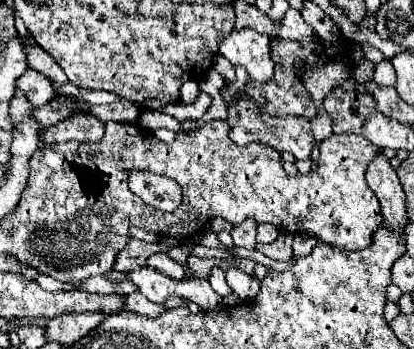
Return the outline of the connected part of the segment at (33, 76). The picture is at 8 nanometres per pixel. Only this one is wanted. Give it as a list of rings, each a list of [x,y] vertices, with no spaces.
[[[28,68],[26,74],[22,74],[18,78],[16,86],[24,94],[28,94],[28,98],[30,98],[30,102],[34,102],[34,106],[44,106],[56,94],[54,82],[48,76],[44,76],[38,70],[34,70],[34,68]]]

